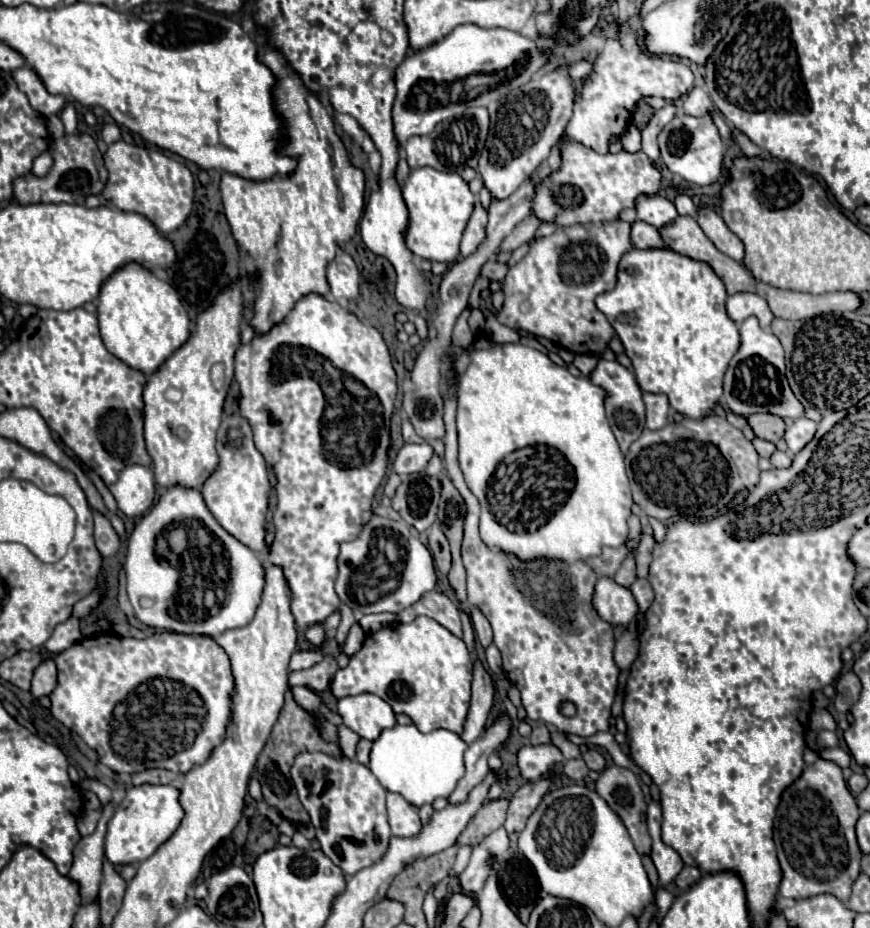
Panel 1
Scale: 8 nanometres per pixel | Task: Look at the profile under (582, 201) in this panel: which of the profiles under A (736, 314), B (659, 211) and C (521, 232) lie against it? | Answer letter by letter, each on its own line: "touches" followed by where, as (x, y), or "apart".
A: apart
B: touches (644, 195)
C: touches (538, 216)

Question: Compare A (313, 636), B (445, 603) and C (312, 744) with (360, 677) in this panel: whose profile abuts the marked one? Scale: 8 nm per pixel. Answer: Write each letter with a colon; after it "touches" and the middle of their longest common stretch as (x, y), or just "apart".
A: apart
B: touches (436, 621)
C: apart

